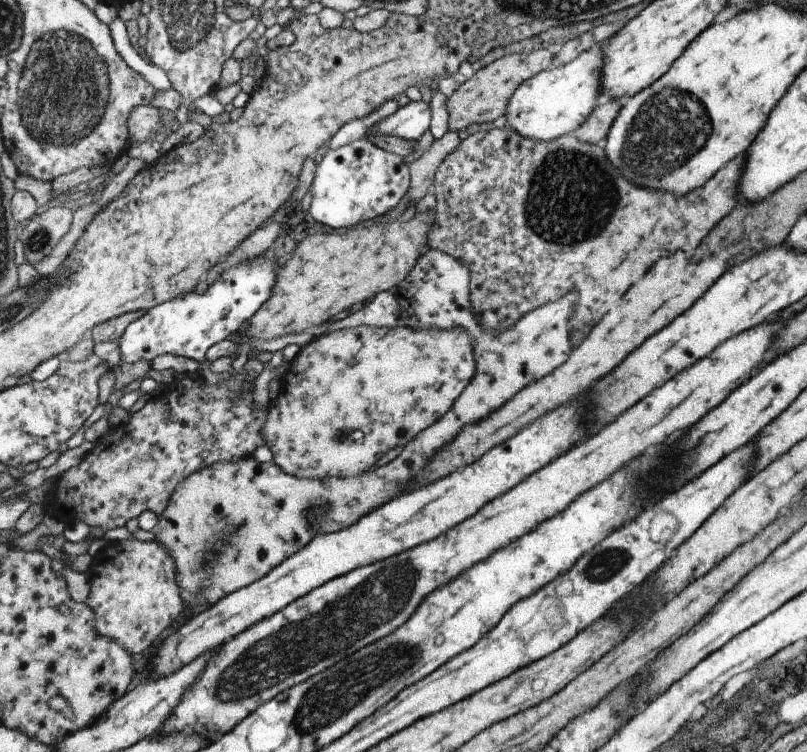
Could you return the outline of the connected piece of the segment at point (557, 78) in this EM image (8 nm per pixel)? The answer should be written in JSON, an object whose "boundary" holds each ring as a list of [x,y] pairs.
{"boundary":[[[601,46],[583,52],[564,66],[550,67],[523,82],[510,97],[505,110],[506,127],[525,139],[553,141],[572,133],[601,102]]]}

